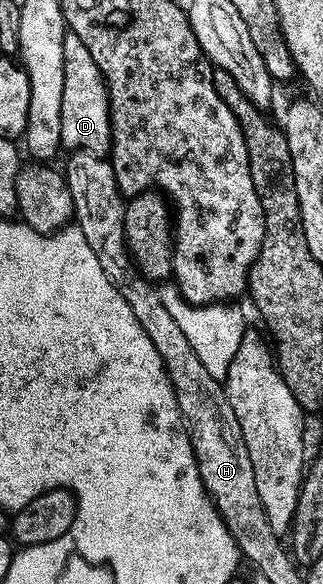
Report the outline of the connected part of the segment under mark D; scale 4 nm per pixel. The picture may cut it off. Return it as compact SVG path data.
M71 33L65 34L62 45L62 133L60 142L69 152L91 151L104 153L112 146L112 126L108 112L108 90L104 84L98 65L94 65L94 57L90 57L90 49L78 41Z

